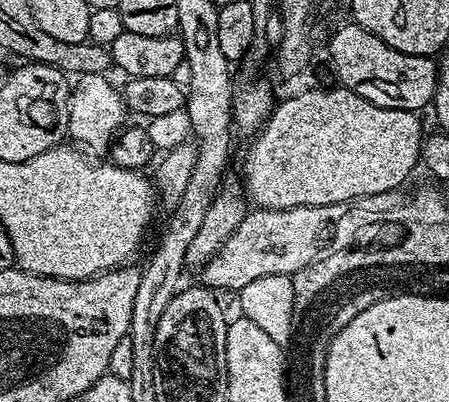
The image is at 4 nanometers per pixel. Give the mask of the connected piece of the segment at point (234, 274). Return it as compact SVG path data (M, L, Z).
M335 204L330 206L298 206L297 208L287 208L286 210L274 210L273 208L256 208L249 211L248 215L244 217L242 223L236 227L234 232L230 234L230 238L226 238L226 242L214 255L208 259L208 263L203 265L202 271L204 272L200 276L199 283L205 288L211 288L213 290L221 290L225 288L226 291L232 292L232 294L239 293L242 286L247 286L248 283L254 282L254 278L266 278L266 274L282 274L283 276L292 276L293 273L302 270L304 267L310 267L312 263L319 260L320 257L325 255L325 247L323 244L327 241L330 230L328 228L337 220L337 222L343 221L345 211L341 208L337 208Z

